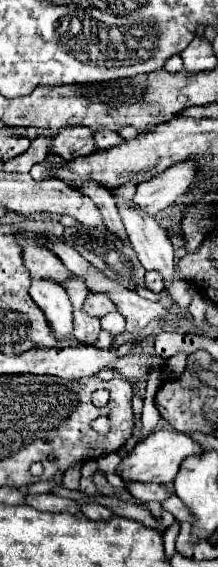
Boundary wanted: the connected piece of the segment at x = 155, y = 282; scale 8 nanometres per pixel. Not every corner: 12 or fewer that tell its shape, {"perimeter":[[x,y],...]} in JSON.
{"perimeter":[[154,271],[146,273],[146,289],[160,293],[164,289],[162,279]]}

